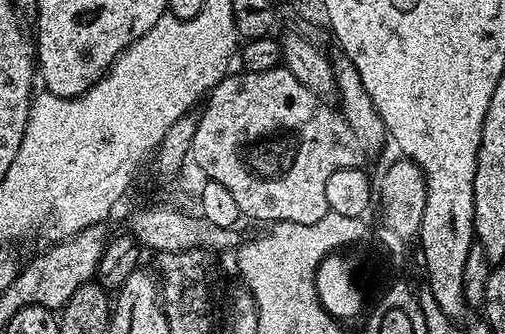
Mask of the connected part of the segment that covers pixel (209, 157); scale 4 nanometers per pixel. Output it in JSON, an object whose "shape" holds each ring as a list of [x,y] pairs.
{"shape":[[[345,55],[334,57],[333,61],[334,75],[338,82],[338,92],[340,94],[340,102],[342,101],[342,113],[333,113],[331,106],[312,93],[307,87],[304,87],[295,75],[283,67],[269,69],[268,71],[260,71],[259,73],[248,73],[245,71],[235,72],[233,75],[227,75],[225,79],[214,86],[205,98],[204,104],[201,106],[202,113],[197,114],[198,126],[196,127],[196,135],[192,139],[192,147],[190,148],[190,157],[192,161],[202,168],[202,177],[220,183],[223,187],[228,187],[228,192],[236,198],[236,203],[240,206],[243,218],[251,217],[254,221],[266,221],[265,223],[277,223],[279,221],[287,221],[288,223],[316,223],[316,219],[320,219],[324,212],[324,183],[328,183],[335,171],[340,171],[344,167],[352,167],[357,169],[365,166],[369,157],[374,157],[381,151],[385,145],[388,145],[388,134],[384,123],[380,119],[380,115],[376,111],[376,107],[372,103],[372,99],[368,95],[368,91],[364,91],[364,83],[360,83],[360,75],[356,71],[356,67]]]}

